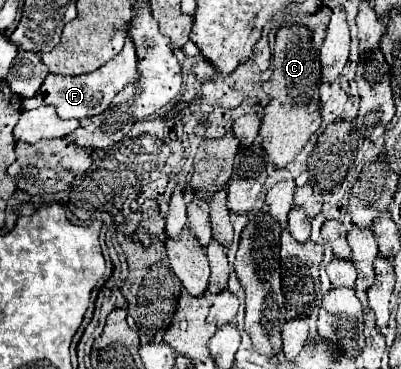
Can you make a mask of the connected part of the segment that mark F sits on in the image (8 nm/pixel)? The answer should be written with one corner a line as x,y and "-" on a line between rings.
126,36
126,42
124,42
124,48
122,52
112,58
108,64
104,64
102,68
94,70
94,72
88,72
88,74
78,74
78,76
62,76
62,74
48,74
42,88
38,90
38,94
34,98
24,98
22,100
22,106
26,110
32,110
32,108
38,108
38,106
44,106
44,104
50,104
56,108
58,116
64,118
64,120
70,120
70,118
86,118
86,116
94,116
94,114
102,114
112,98
122,92
128,84
134,84
138,80
138,58
136,58
136,48
134,48
134,42
130,36

